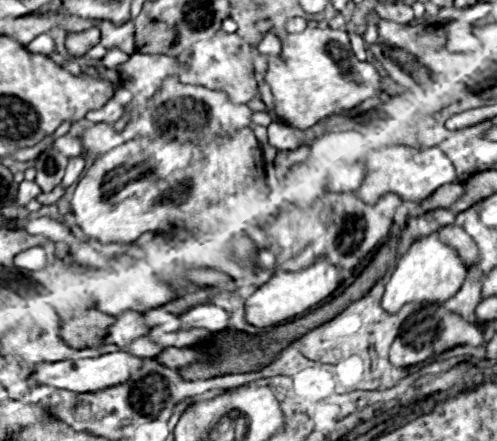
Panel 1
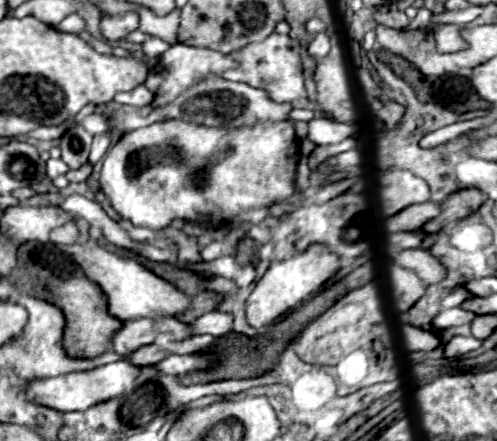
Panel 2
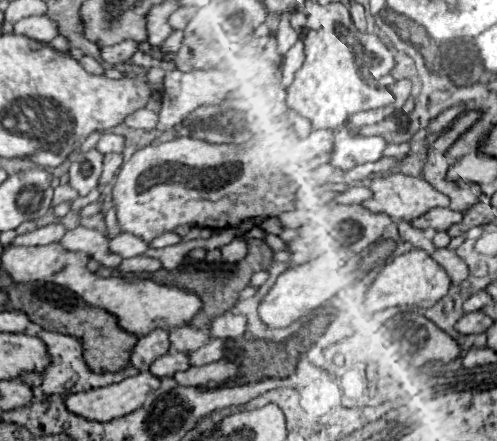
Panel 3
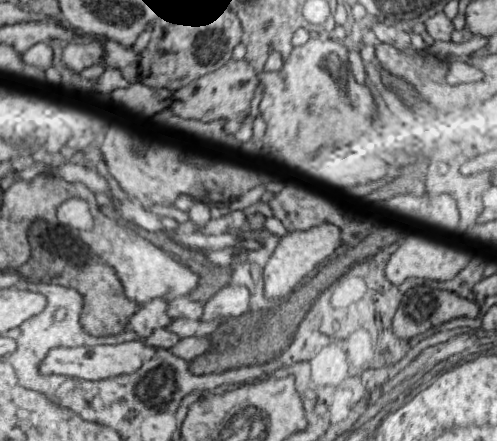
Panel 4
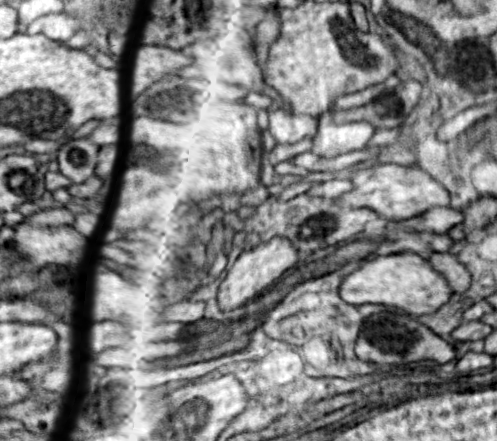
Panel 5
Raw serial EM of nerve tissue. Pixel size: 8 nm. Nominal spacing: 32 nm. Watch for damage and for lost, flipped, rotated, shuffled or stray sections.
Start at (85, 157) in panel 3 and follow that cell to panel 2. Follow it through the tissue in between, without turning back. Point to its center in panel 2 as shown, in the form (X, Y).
(76, 145)

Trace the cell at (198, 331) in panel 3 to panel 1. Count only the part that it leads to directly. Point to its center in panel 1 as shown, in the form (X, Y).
(168, 322)

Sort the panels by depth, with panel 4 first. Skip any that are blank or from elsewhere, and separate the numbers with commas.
4, 1, 2, 5, 3

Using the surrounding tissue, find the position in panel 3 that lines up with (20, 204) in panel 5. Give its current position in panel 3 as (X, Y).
(19, 223)

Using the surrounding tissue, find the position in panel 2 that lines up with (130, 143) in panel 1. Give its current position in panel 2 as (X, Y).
(153, 126)

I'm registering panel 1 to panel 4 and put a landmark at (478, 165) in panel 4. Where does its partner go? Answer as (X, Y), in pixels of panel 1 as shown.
(464, 121)

